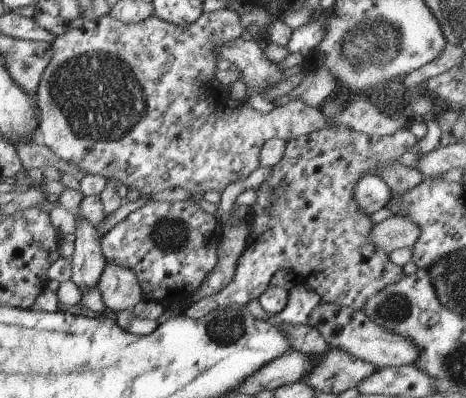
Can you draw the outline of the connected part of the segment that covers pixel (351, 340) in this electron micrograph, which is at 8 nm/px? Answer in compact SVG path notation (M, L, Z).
M320 301L308 317L306 317L306 328L316 327L321 338L332 348L345 350L346 353L370 363L375 368L400 367L410 365L418 357L418 349L414 343L410 343L405 337L394 335L382 327L378 327L374 321L370 321L362 311L354 311L350 307L340 307L334 303Z

